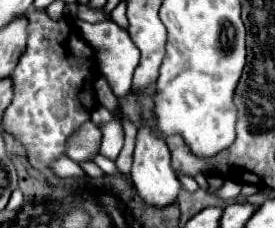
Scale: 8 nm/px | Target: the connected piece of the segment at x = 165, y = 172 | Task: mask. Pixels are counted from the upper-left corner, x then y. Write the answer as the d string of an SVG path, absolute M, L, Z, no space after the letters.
M142 126L138 130L138 138L136 138L136 150L134 150L134 164L132 164L132 172L130 172L134 186L138 190L138 194L154 206L168 206L176 200L178 192L180 192L180 182L176 178L176 172L170 166L170 150L166 140L150 126Z

